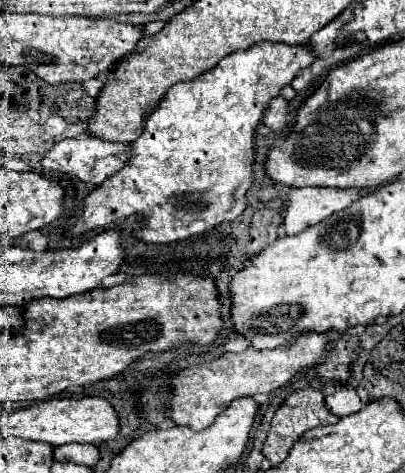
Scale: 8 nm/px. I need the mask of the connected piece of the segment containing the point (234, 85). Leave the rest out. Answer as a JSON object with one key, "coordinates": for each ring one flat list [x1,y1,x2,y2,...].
{"coordinates":[[258,42,248,50,230,54,196,80,172,86,158,110,150,114,144,134,132,142,132,158,126,168,110,176,84,198,84,214,72,228,72,234,104,228,118,218,130,218,130,214,142,214,144,226,136,230,136,236,144,242,170,244,240,216,248,204,246,192,254,184,254,136,258,124,262,124,270,100,276,98,300,70,308,68,314,58,316,54,308,44,290,46,280,42]]}

